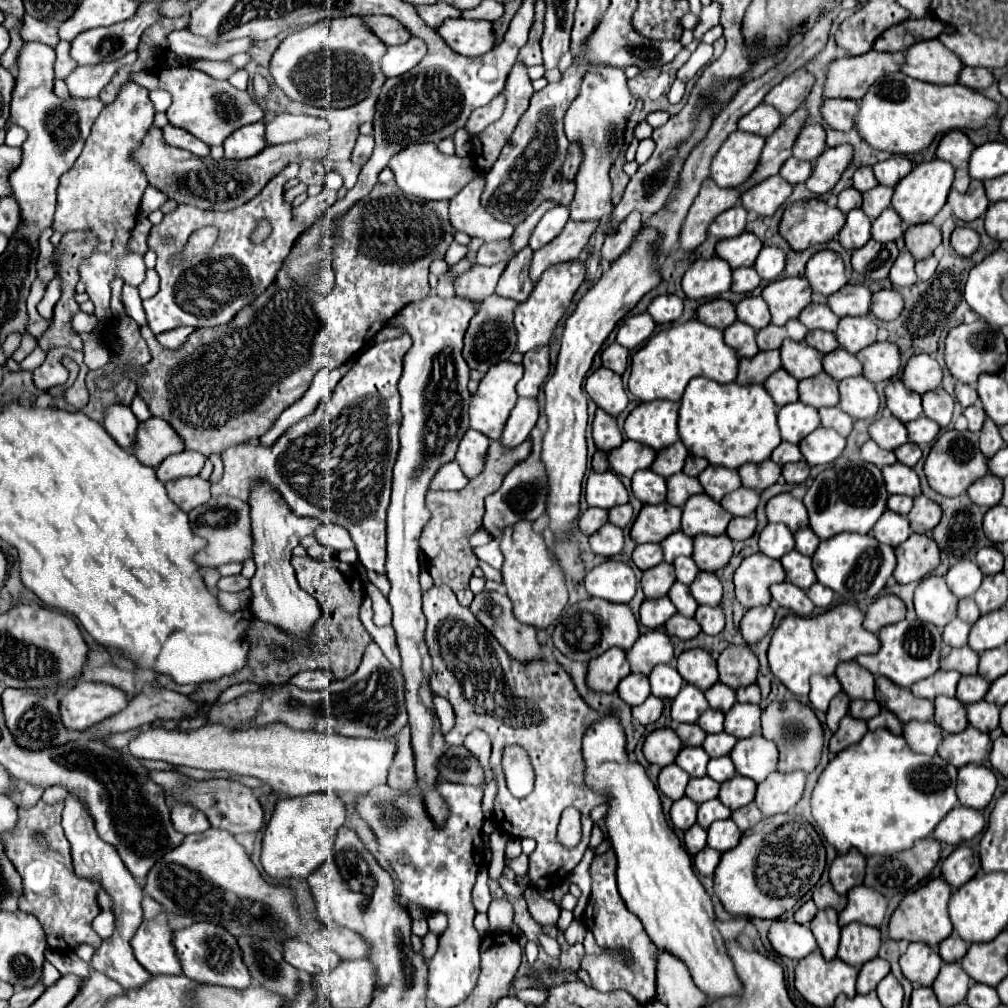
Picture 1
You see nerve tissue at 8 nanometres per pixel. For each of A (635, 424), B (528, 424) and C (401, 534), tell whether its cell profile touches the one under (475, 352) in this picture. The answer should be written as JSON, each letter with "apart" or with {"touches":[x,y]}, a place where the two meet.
{"A":"apart","B":"apart","C":{"touches":[463,341]}}

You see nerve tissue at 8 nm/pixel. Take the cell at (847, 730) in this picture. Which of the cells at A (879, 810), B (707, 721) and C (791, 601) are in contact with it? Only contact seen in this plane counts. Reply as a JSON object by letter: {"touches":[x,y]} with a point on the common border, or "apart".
{"A":{"touches":[850,744]},"B":"apart","C":"apart"}

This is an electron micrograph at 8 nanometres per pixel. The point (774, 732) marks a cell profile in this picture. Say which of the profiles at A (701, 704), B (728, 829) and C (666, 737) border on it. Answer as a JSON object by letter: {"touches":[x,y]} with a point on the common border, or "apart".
{"A":"apart","B":"apart","C":"apart"}

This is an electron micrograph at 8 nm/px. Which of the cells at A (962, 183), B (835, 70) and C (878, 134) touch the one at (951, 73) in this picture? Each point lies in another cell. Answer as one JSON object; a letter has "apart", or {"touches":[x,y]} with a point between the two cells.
{"A":"apart","B":{"touches":[903,63]},"C":{"touches":[926,81]}}

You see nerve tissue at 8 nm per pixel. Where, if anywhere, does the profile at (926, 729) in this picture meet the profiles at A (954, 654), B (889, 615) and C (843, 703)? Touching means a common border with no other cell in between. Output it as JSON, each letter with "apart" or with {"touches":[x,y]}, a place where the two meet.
{"A":"apart","B":"apart","C":"apart"}

